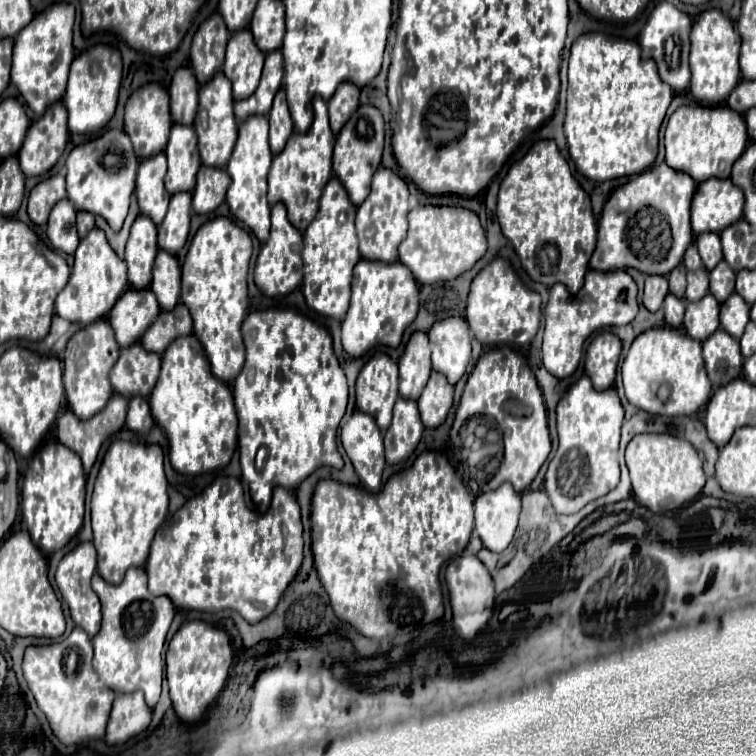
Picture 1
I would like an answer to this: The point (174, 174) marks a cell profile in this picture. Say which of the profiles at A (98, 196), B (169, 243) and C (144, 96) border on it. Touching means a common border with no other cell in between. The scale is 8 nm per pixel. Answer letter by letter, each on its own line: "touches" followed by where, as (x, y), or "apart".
A: apart
B: touches (180, 191)
C: touches (168, 136)

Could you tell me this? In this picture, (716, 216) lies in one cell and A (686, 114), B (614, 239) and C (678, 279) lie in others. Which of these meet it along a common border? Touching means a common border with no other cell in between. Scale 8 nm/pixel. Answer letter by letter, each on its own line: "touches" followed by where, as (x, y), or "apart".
A: touches (713, 177)
B: touches (690, 211)
C: apart

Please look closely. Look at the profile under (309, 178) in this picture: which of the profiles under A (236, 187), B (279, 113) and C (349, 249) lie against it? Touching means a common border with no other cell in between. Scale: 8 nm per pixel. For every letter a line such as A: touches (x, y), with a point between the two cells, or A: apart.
A: touches (266, 181)
B: touches (285, 144)
C: touches (318, 204)

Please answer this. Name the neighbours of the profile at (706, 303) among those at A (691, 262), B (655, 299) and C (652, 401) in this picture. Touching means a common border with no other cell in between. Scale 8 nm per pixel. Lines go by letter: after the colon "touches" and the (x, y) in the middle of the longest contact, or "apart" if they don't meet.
A: apart
B: apart
C: touches (689, 336)

